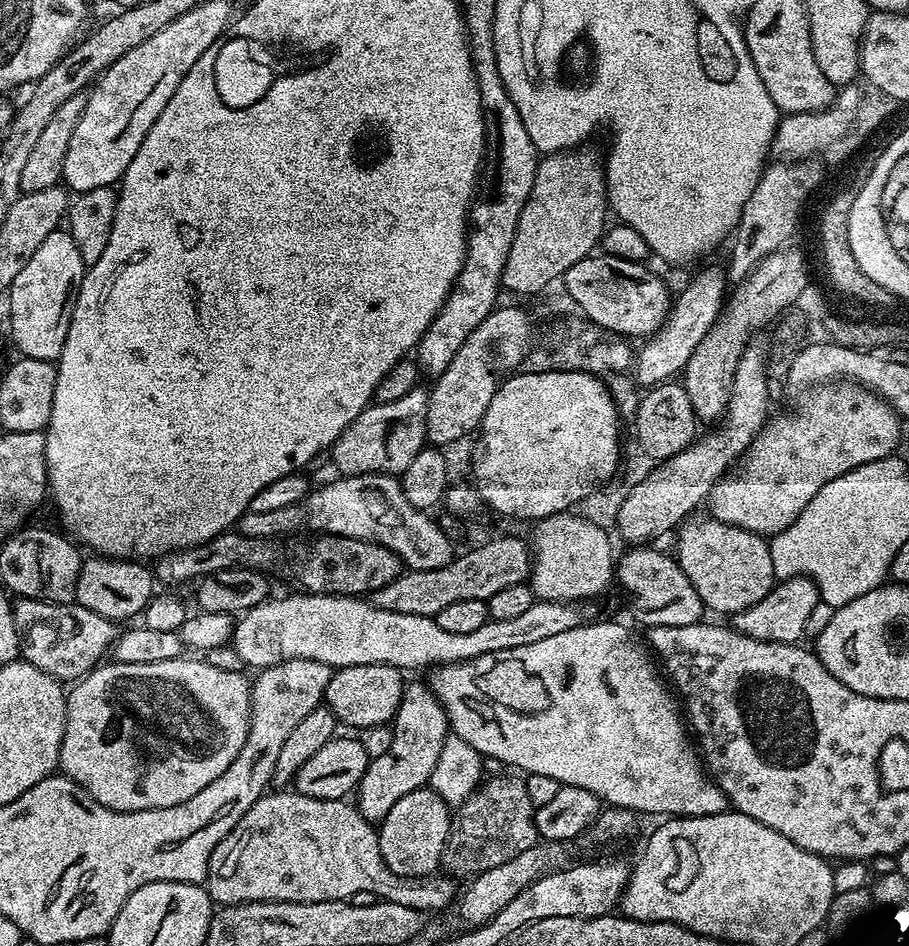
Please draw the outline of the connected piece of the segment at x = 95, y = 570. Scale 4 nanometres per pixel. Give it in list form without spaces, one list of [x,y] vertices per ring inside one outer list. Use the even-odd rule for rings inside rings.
[[[85,559],[81,563],[75,603],[86,606],[86,610],[94,610],[94,614],[107,620],[123,622],[131,616],[139,617],[154,595],[153,569],[134,560],[92,559],[96,560]]]

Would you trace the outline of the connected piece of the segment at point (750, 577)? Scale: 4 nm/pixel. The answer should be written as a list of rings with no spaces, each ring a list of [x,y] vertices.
[[[692,518],[679,529],[674,559],[698,590],[705,609],[735,614],[744,612],[754,602],[762,602],[777,583],[774,562],[770,562],[768,540],[756,532],[730,526],[721,520]]]

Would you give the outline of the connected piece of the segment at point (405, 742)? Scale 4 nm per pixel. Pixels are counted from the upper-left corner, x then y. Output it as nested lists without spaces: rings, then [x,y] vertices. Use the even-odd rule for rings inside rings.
[[[409,683],[402,694],[402,702],[398,706],[395,716],[390,721],[392,725],[392,741],[390,750],[382,754],[382,758],[369,760],[366,774],[362,774],[360,785],[356,787],[354,793],[354,803],[364,817],[373,822],[384,819],[384,815],[398,802],[398,798],[406,798],[414,790],[425,787],[431,781],[434,774],[434,766],[438,766],[438,754],[442,750],[442,742],[450,735],[448,727],[448,715],[440,704],[440,700],[432,693],[431,687],[427,683]]]

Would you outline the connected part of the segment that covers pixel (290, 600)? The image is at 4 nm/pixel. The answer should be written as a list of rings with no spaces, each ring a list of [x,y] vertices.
[[[296,594],[300,596],[284,596],[281,600],[269,598],[264,603],[254,606],[249,612],[243,613],[235,621],[230,647],[237,652],[238,658],[244,666],[252,670],[261,668],[269,668],[278,662],[290,662],[290,658],[310,658],[314,662],[326,662],[333,670],[337,668],[345,668],[346,666],[362,666],[363,664],[385,664],[386,666],[394,666],[401,670],[409,670],[408,668],[425,668],[431,669],[433,666],[441,664],[457,664],[463,660],[470,658],[478,658],[482,654],[494,654],[498,650],[514,650],[514,646],[530,646],[530,642],[542,642],[542,638],[551,638],[554,634],[562,634],[562,630],[570,630],[581,623],[579,607],[573,606],[571,603],[562,600],[536,600],[528,610],[517,615],[515,618],[509,618],[502,621],[488,619],[486,623],[479,629],[474,630],[470,634],[453,634],[447,630],[442,630],[442,626],[438,626],[438,622],[431,616],[423,616],[422,614],[394,614],[394,610],[382,610],[378,606],[374,606],[367,599],[358,596],[314,596],[311,594]]]

